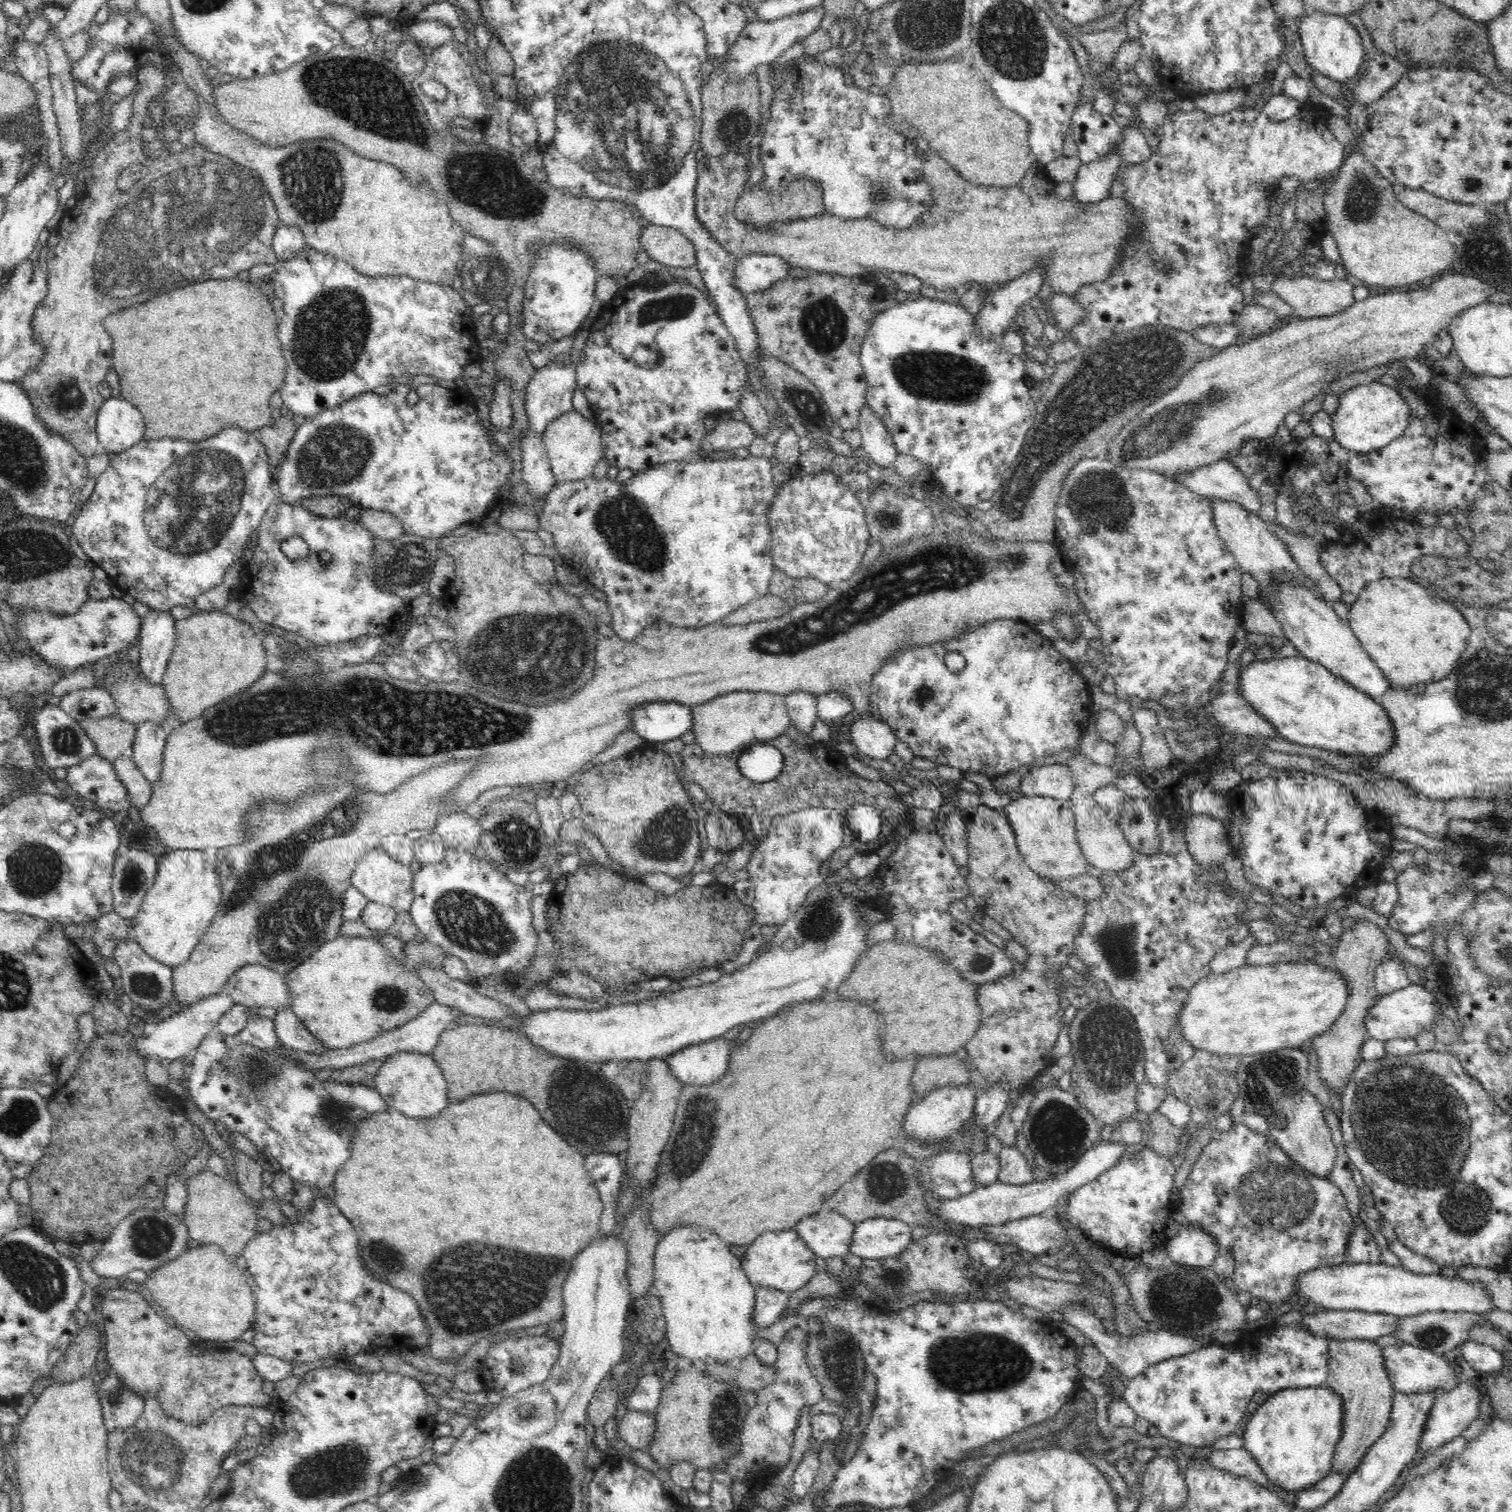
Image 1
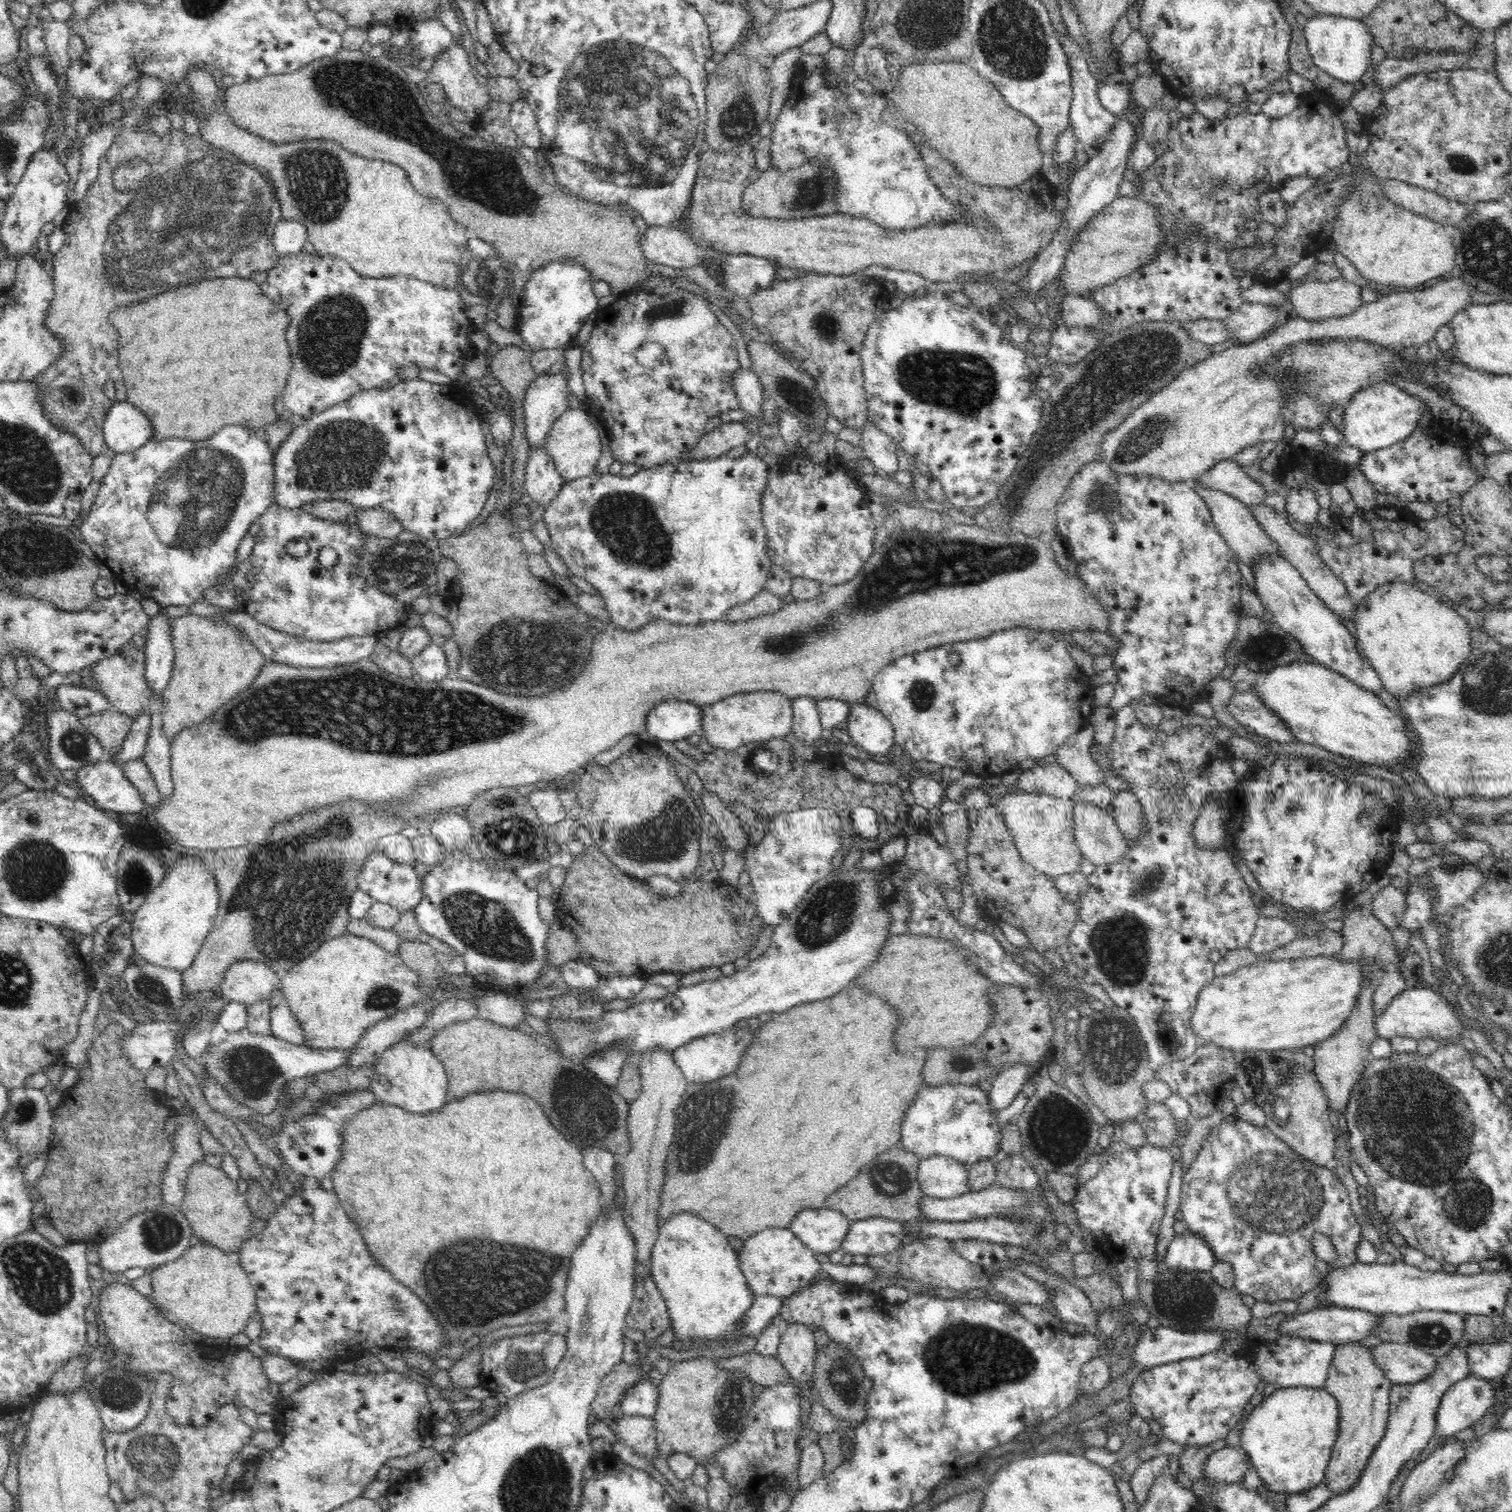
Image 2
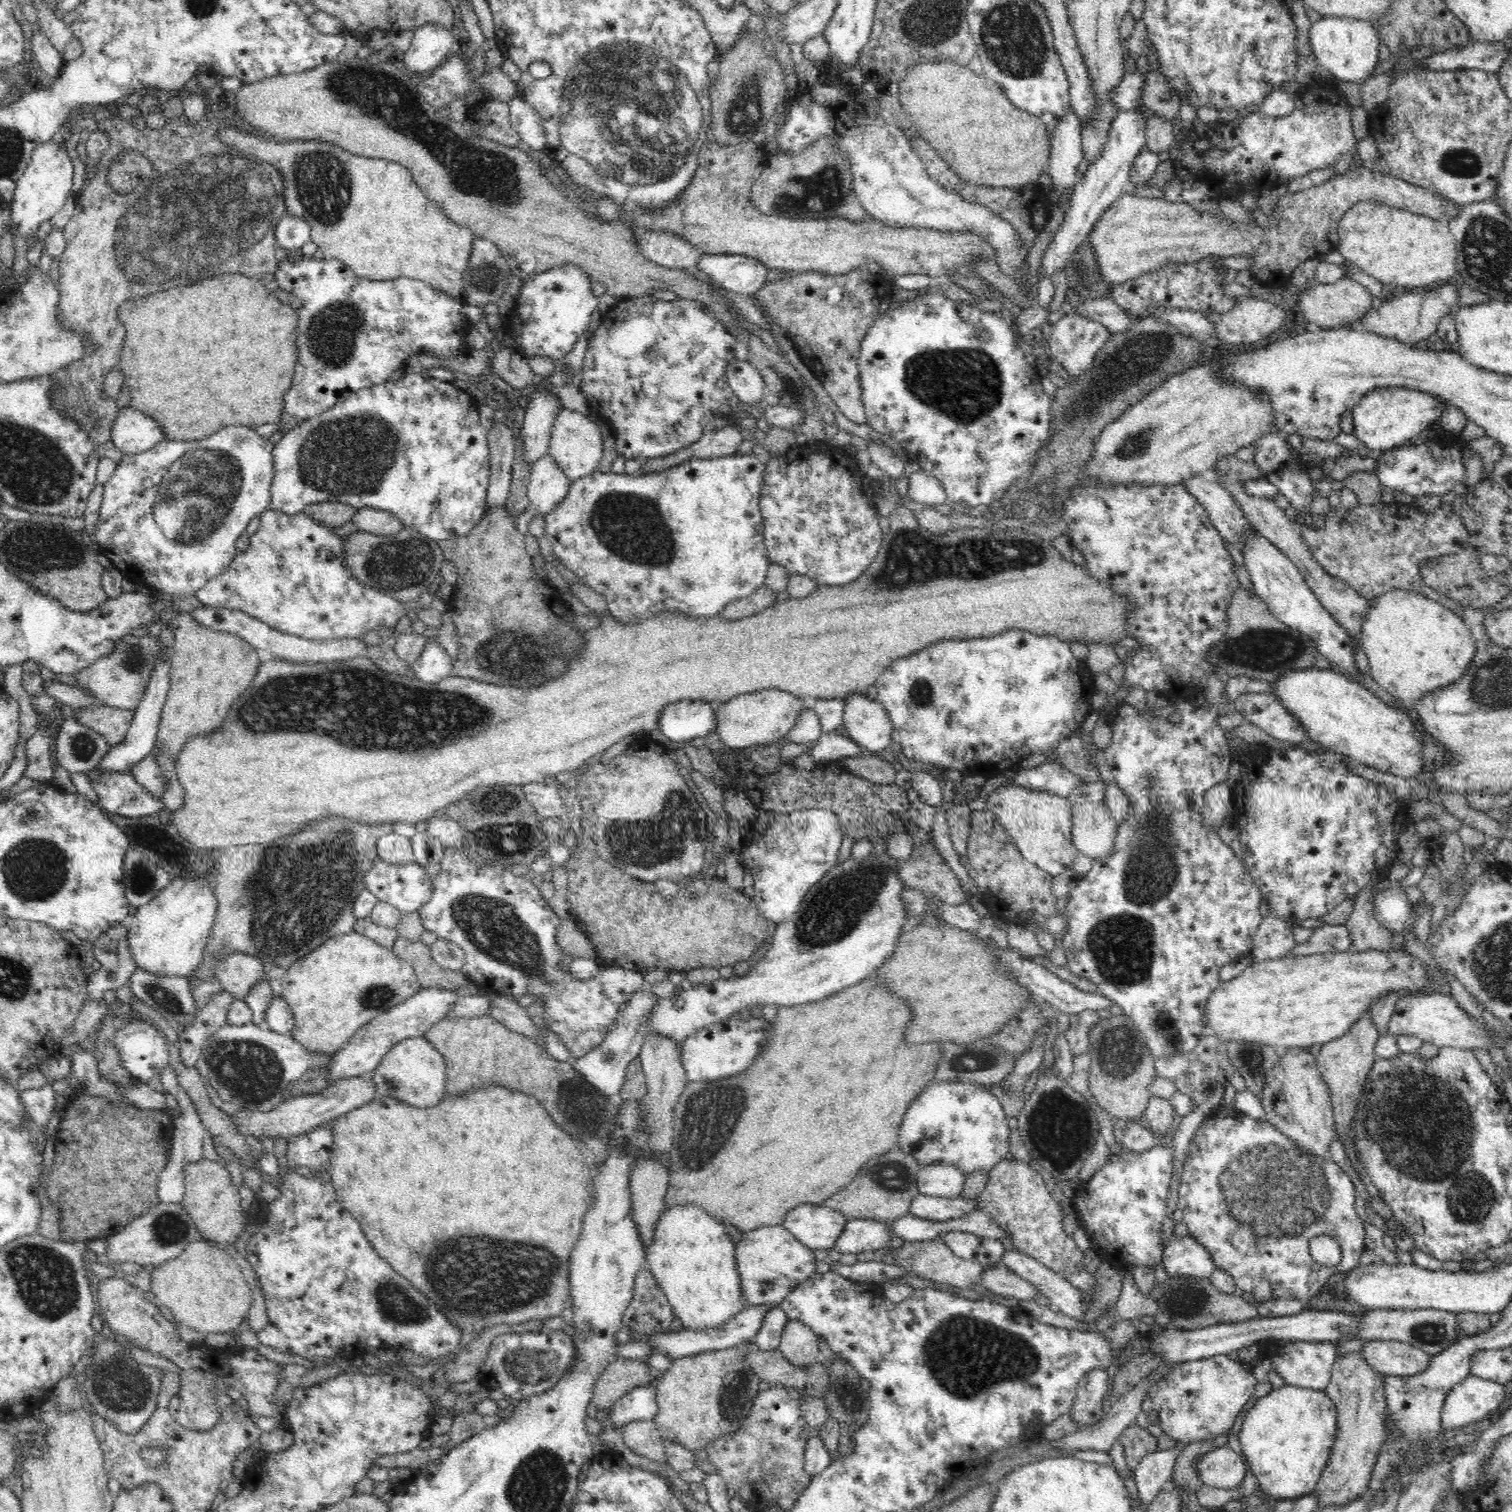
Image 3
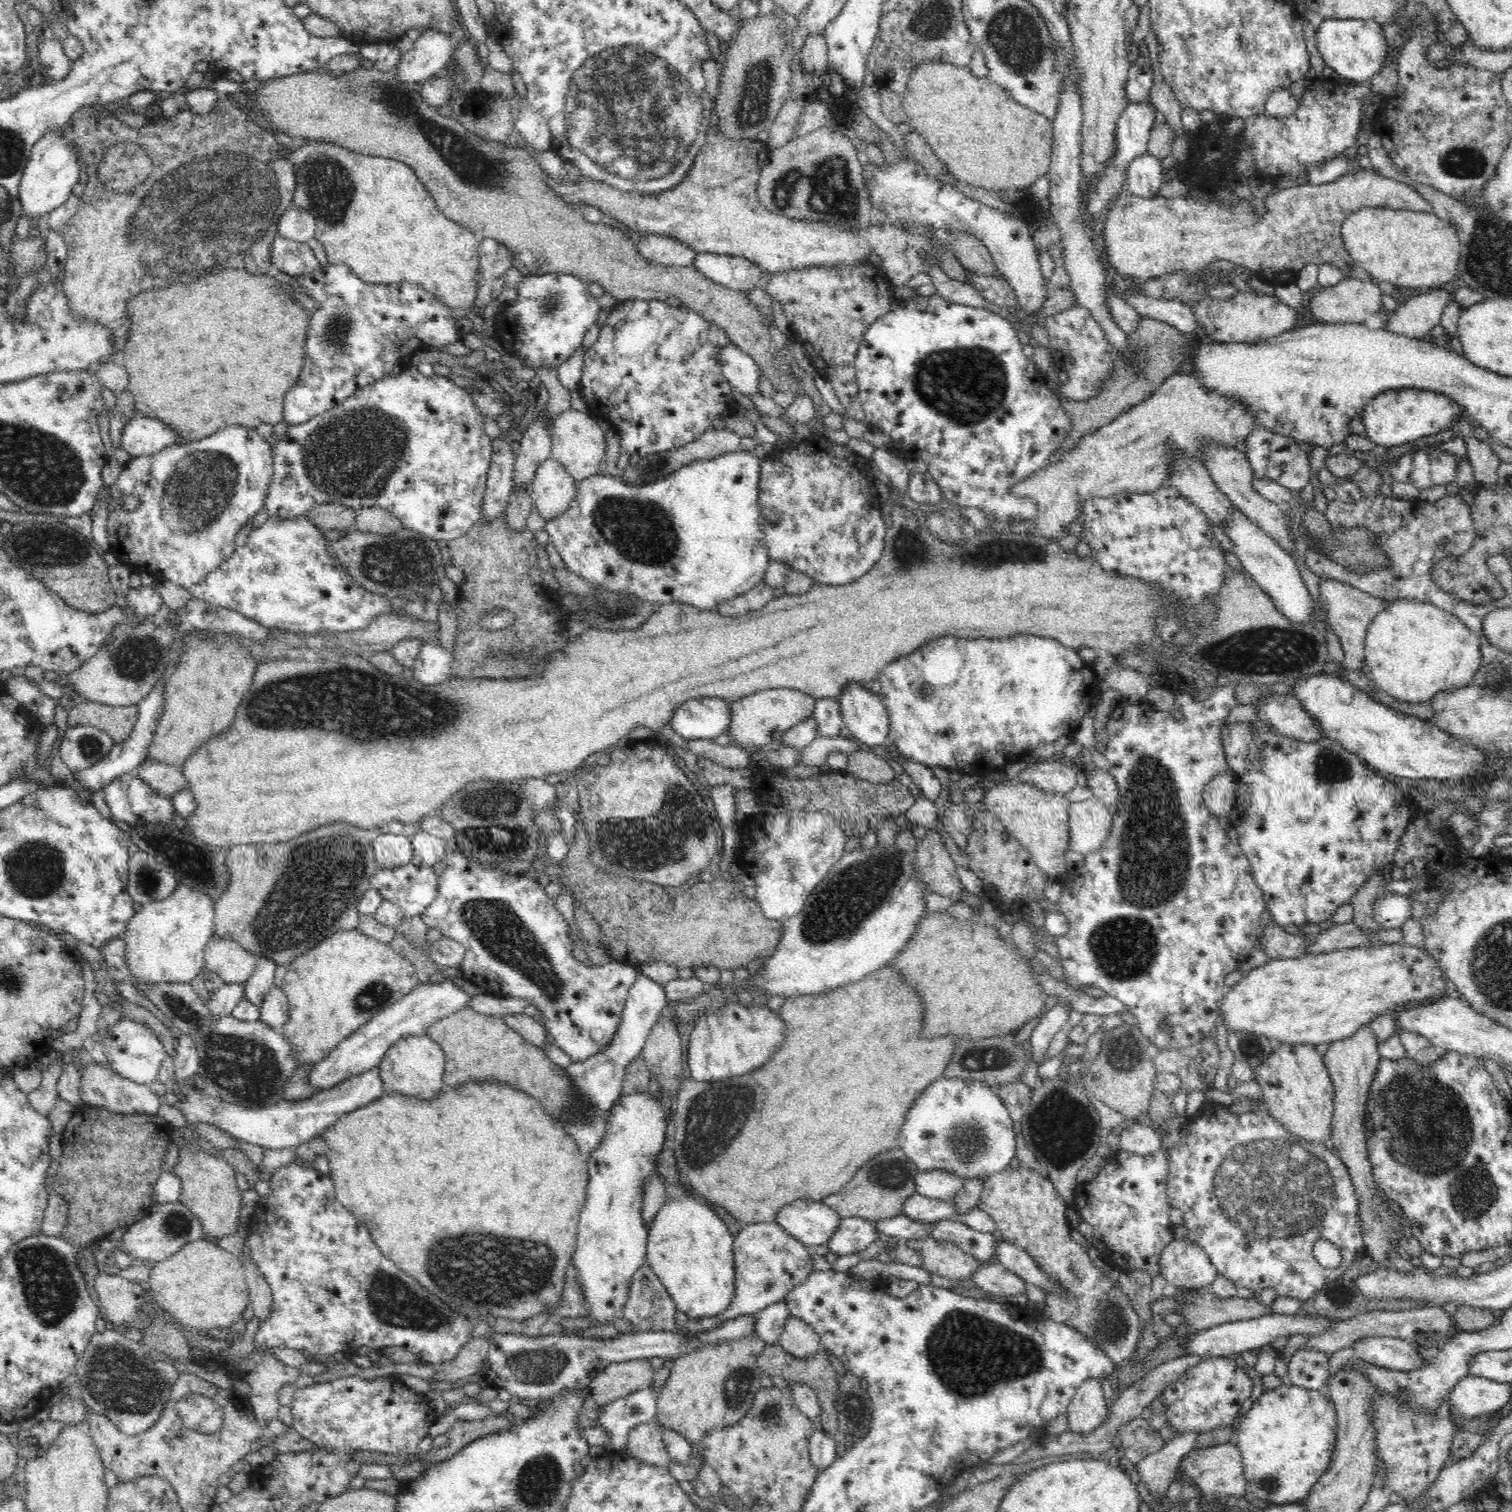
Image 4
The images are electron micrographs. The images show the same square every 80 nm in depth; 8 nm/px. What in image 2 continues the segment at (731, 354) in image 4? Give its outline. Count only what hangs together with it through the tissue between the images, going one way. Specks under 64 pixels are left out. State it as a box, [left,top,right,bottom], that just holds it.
[732,368,766,424]

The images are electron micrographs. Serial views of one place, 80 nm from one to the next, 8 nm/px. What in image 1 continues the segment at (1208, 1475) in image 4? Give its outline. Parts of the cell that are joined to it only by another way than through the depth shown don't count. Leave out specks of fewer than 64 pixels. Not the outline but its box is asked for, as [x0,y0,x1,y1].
[1210,1447,1268,1485]

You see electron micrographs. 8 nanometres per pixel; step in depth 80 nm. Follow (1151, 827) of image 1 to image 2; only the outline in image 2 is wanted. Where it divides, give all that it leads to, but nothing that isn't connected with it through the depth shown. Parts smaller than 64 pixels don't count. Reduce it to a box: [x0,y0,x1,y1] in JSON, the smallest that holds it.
[1112,791,1142,840]

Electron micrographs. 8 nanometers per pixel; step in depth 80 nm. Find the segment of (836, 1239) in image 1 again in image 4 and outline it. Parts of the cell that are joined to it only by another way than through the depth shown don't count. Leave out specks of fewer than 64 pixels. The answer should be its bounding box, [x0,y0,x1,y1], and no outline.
[776,1200,841,1250]

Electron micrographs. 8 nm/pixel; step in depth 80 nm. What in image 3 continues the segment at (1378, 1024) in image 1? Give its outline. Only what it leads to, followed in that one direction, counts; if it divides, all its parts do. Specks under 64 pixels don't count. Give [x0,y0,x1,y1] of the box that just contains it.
[1389,992,1492,1050]

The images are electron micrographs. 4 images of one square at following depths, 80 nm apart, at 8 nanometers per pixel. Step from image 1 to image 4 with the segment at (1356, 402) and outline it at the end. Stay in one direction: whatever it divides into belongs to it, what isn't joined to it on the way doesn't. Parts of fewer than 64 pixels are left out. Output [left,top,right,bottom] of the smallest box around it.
[1361,388,1467,447]

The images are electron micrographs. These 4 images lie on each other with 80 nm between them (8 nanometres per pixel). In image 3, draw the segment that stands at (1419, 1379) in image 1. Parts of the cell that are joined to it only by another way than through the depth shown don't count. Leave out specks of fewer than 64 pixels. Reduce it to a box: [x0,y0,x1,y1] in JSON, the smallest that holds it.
[1361,1340,1431,1378]

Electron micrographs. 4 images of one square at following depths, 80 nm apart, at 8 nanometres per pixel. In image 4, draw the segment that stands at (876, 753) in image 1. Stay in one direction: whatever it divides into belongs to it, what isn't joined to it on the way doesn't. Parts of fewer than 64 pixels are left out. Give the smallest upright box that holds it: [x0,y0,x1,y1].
[837,682,890,749]

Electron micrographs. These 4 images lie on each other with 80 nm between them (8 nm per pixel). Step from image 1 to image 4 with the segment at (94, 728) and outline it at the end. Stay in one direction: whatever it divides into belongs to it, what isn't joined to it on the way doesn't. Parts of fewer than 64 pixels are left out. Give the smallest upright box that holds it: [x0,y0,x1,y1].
[67,702,138,743]

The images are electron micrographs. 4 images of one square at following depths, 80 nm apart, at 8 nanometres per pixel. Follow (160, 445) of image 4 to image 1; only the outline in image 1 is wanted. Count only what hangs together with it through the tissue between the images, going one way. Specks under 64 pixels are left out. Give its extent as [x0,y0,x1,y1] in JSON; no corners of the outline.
[95,397,144,452]

